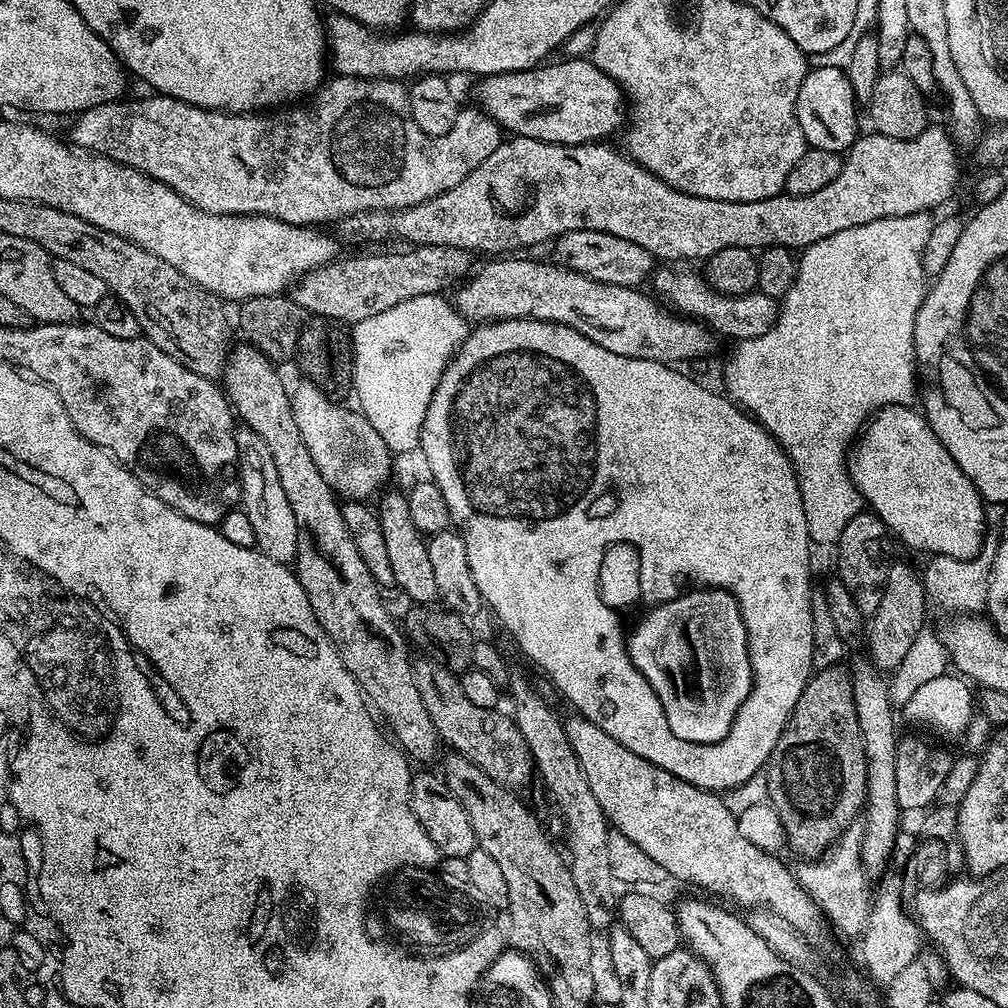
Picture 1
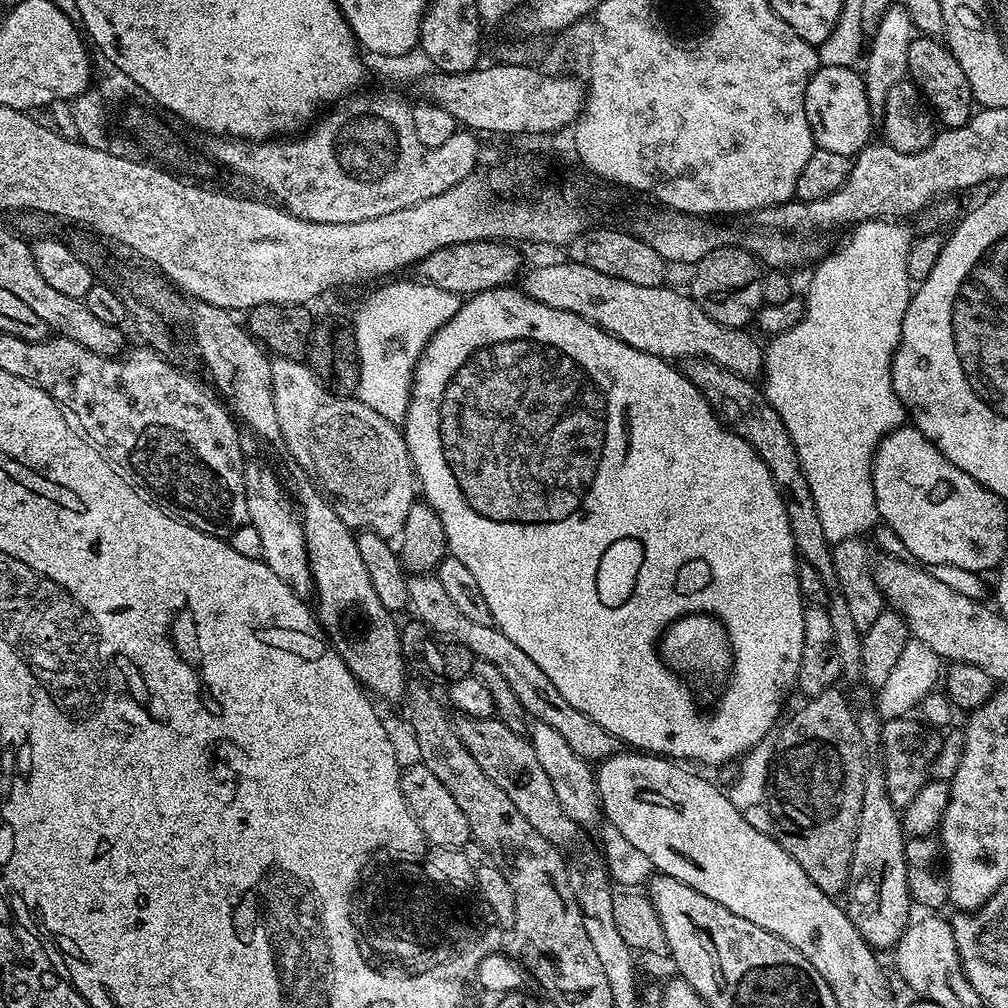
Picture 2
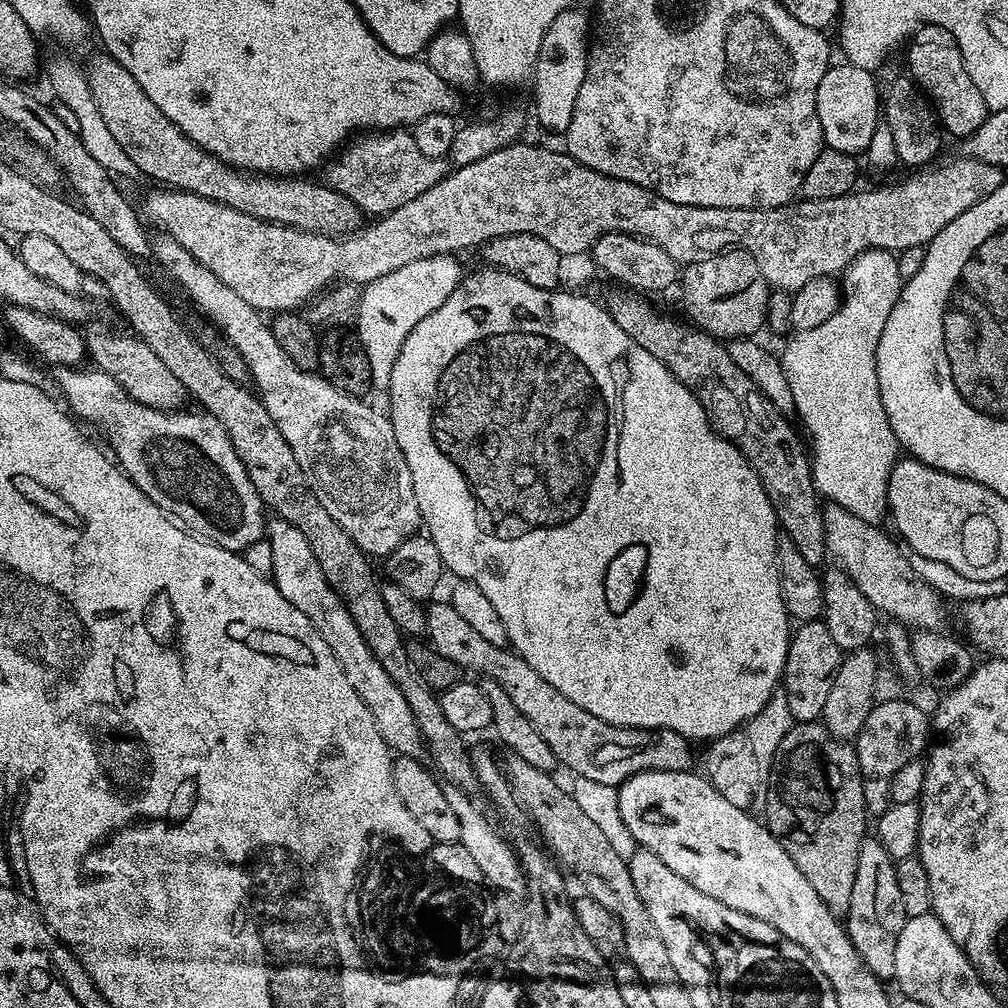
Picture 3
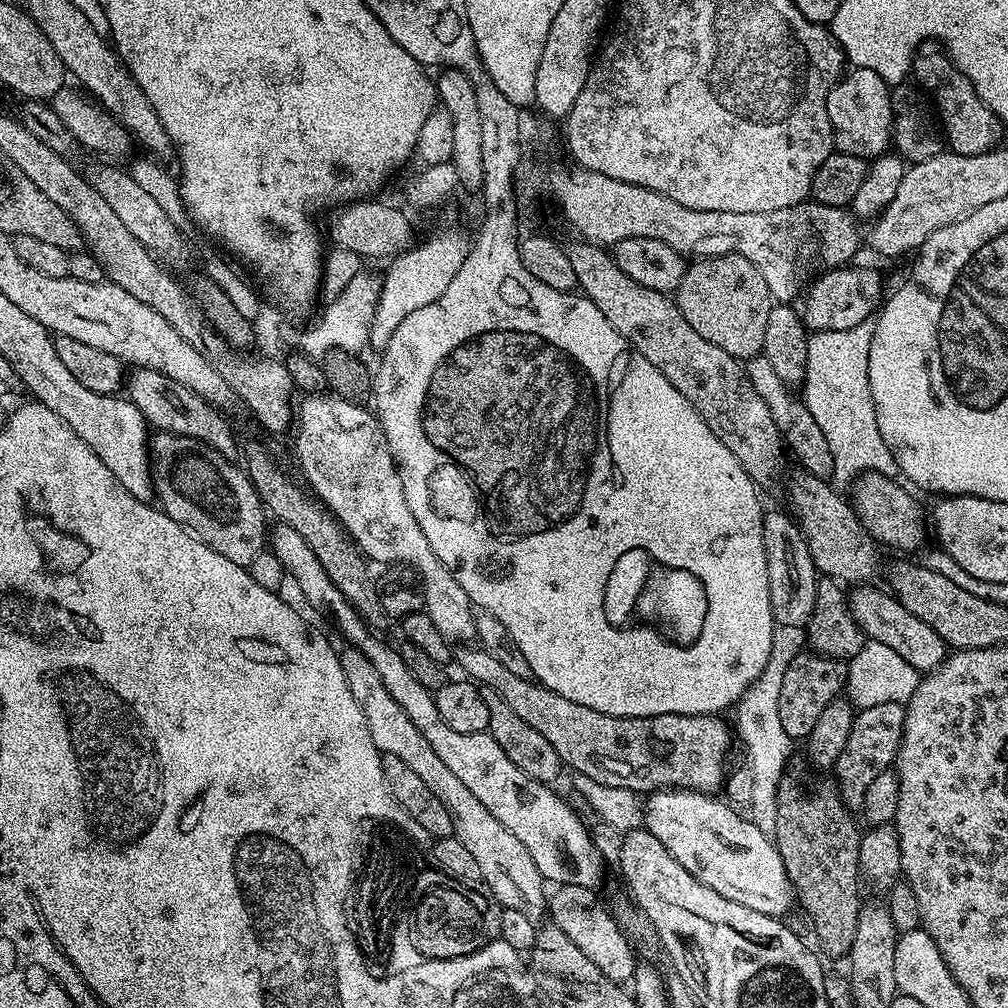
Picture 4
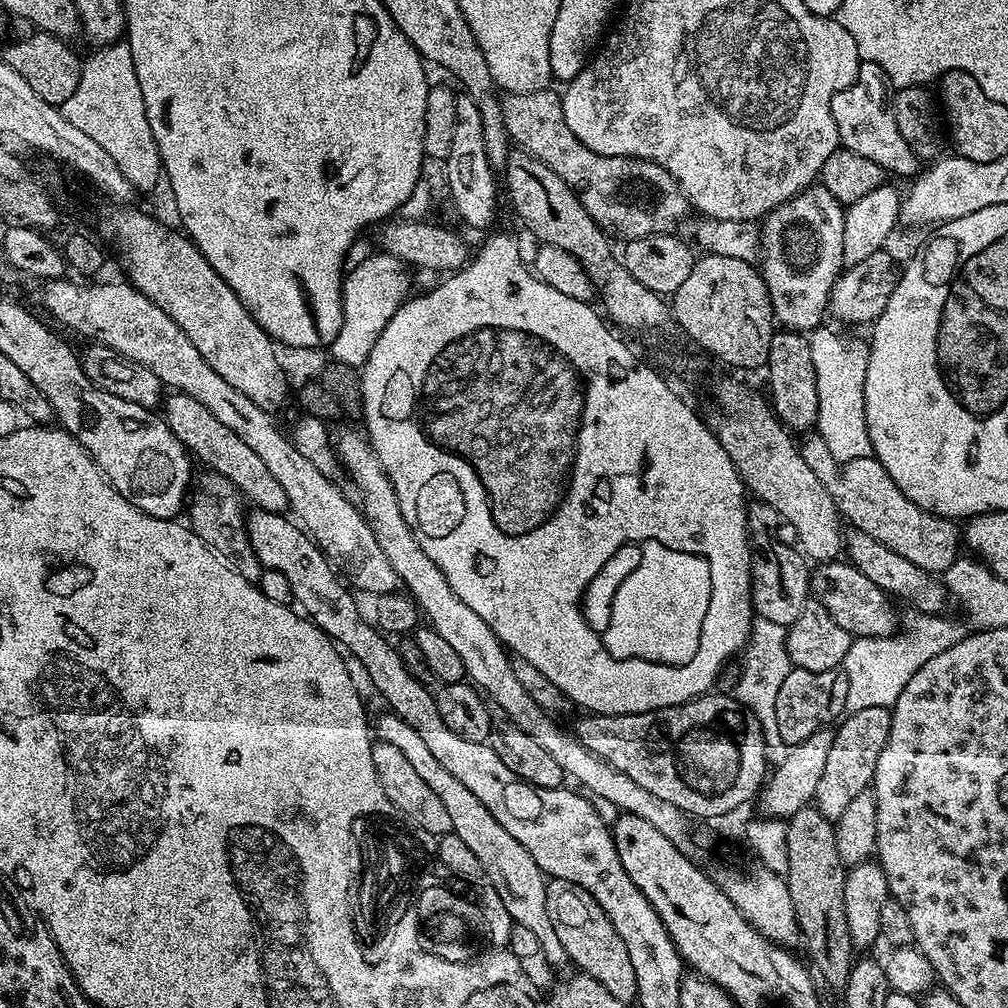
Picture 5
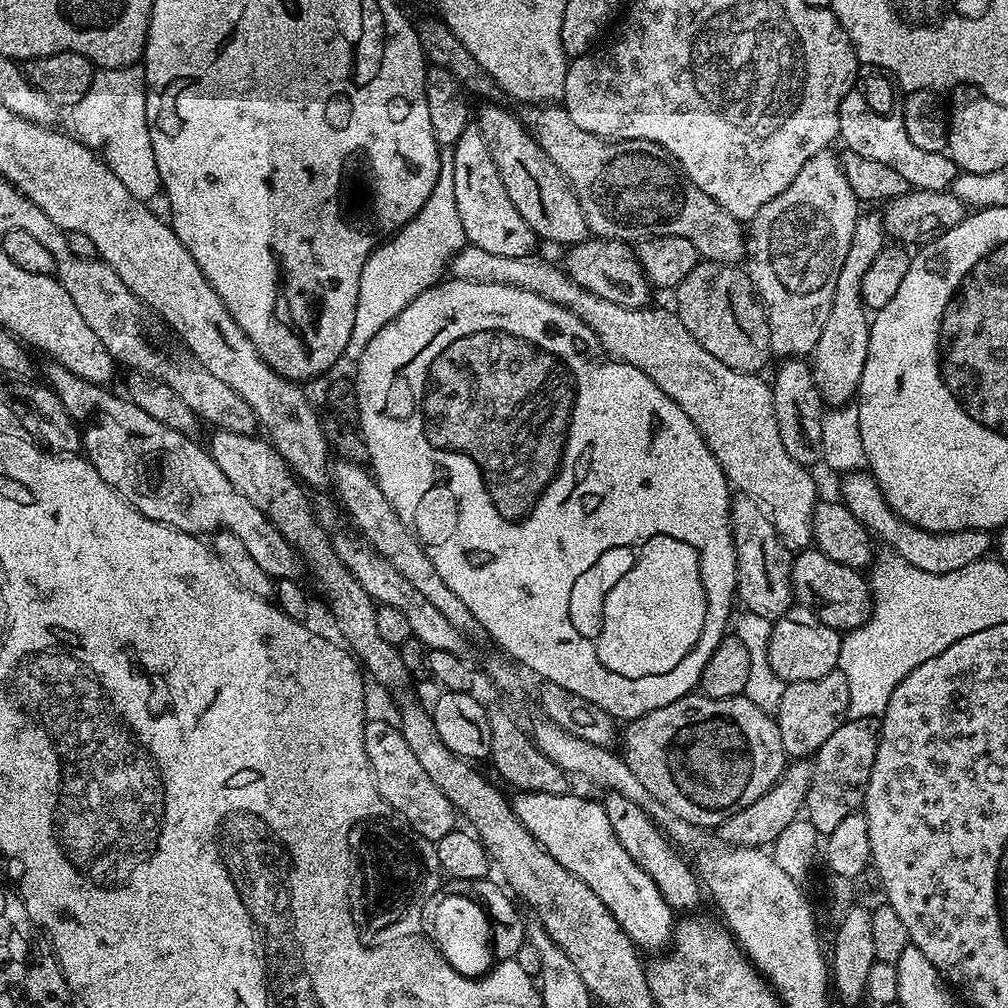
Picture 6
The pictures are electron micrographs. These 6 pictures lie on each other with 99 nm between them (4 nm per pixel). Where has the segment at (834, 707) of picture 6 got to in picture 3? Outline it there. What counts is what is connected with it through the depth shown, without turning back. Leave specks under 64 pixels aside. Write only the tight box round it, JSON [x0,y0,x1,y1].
[782,619,842,722]

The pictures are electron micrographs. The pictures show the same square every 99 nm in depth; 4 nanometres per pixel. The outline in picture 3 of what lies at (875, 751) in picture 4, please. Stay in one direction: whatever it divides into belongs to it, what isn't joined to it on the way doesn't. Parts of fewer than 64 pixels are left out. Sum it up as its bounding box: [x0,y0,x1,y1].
[854,698,930,818]

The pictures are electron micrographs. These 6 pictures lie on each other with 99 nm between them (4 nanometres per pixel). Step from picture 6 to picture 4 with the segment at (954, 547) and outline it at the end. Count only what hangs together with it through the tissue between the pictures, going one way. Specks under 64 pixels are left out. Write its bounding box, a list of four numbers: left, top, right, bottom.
[743,355,930,554]

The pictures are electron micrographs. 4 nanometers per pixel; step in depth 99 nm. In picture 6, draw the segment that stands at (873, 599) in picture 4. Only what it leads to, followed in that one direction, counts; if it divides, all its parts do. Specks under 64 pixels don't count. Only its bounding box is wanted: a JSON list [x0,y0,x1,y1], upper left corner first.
[792,546,872,634]

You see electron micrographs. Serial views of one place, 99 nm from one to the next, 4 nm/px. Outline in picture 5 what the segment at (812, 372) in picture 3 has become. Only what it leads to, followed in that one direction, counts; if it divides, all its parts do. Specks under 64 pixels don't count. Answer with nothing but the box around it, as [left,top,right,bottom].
[810,332,872,462]

